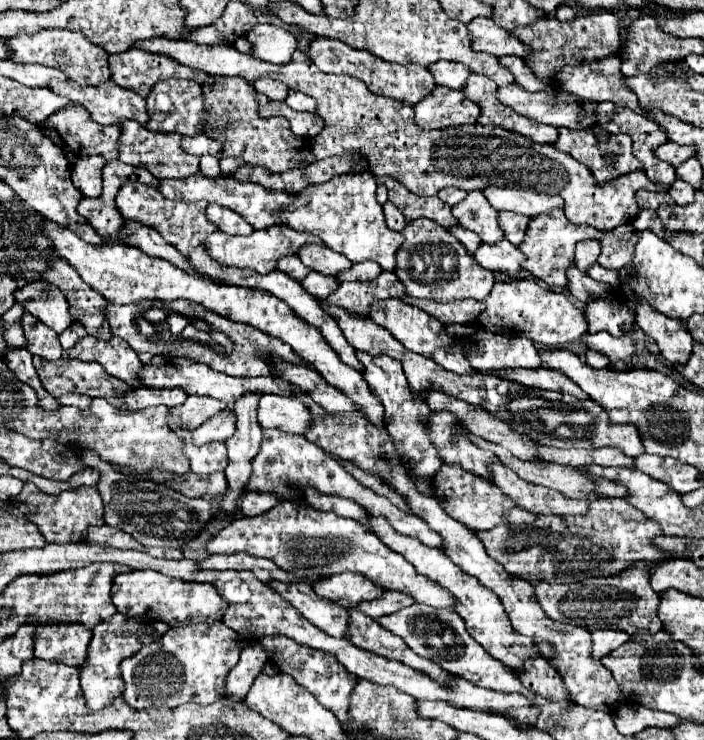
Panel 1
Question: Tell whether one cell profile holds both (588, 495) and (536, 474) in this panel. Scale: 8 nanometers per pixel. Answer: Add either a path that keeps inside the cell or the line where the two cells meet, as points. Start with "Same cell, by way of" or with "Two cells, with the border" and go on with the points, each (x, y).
Same cell, by way of (561, 486)

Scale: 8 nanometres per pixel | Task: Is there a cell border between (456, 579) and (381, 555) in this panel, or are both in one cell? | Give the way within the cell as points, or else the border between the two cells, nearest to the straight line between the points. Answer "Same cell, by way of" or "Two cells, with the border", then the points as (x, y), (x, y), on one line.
Two cells, with the border (377, 537), (390, 550), (405, 556), (414, 565), (418, 574), (423, 574), (432, 582), (437, 582), (438, 586), (447, 590), (447, 593), (454, 599)

